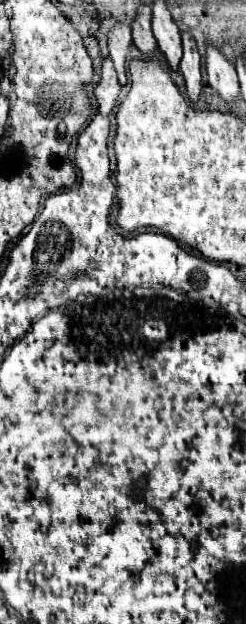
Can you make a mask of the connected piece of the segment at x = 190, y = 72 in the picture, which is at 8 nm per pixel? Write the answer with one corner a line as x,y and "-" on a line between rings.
181,32
181,44
183,44
183,58
179,70
185,76
189,98
197,100
201,92
201,54
197,50
195,38
189,32

